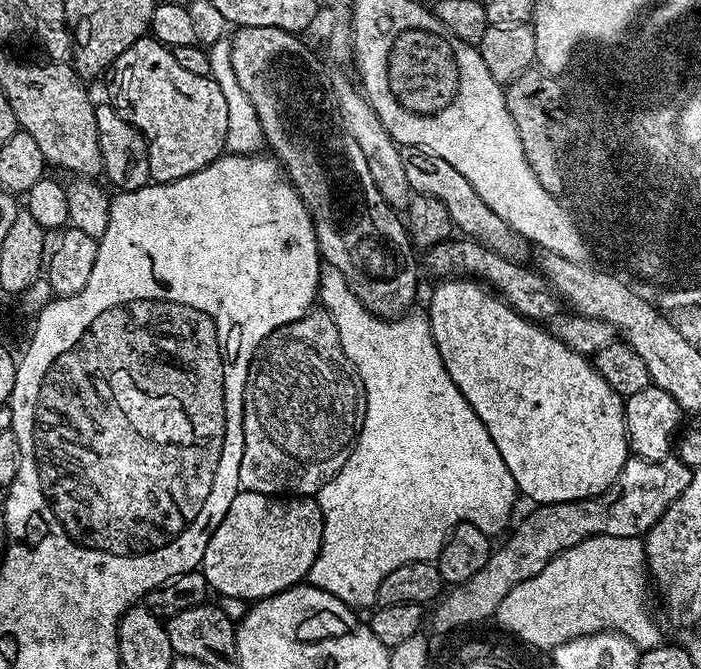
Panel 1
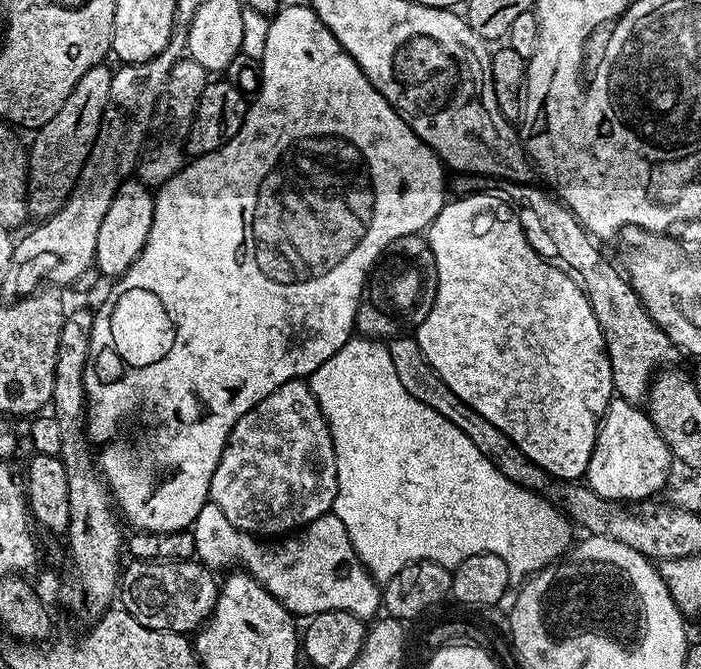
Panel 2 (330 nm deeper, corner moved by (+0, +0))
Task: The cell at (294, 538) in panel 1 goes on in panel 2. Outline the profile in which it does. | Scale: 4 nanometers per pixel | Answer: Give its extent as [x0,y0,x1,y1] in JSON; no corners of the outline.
[190,502,381,622]

